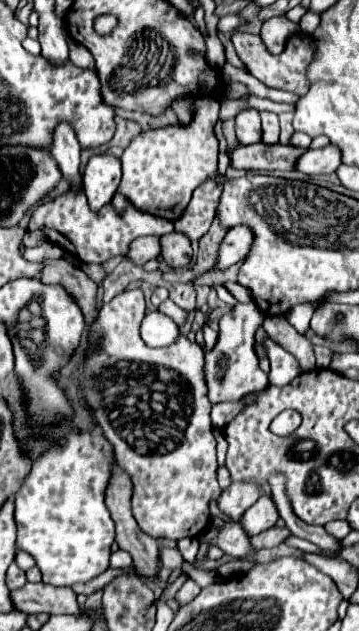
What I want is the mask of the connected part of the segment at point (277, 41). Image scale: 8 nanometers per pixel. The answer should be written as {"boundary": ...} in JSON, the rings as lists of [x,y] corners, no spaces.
{"boundary":[[[285,16],[269,18],[261,26],[261,38],[271,54],[281,54],[285,50],[289,36],[293,36],[297,32],[299,32],[299,26],[291,20],[287,20]]]}

